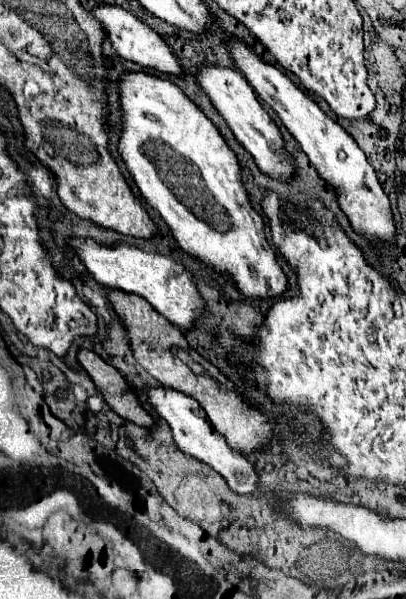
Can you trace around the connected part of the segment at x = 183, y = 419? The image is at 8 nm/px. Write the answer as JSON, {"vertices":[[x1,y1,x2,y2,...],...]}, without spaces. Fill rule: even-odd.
{"vertices":[[148,388,146,402,152,404,156,414,170,424,174,442,178,444,178,448,182,452,192,454,194,458,202,460,204,464,214,468,218,474,222,474,234,492,238,492,242,496,254,496,258,482,260,482,260,474,256,472,254,464,242,452,230,448,222,434,214,432,210,420,206,420,206,412,202,412,202,408,194,402,194,398,190,398,182,392,174,392,170,388]]}

